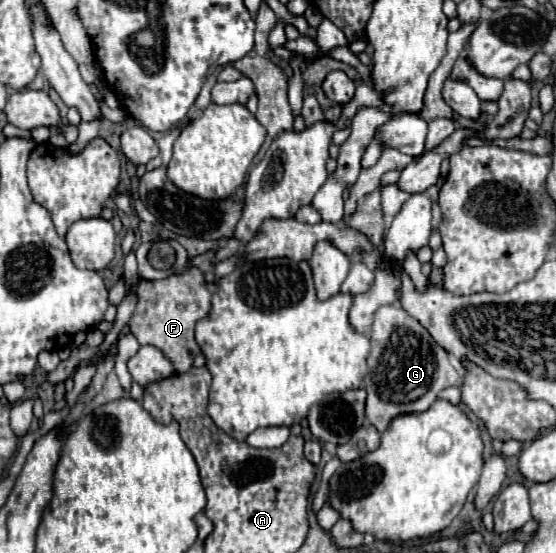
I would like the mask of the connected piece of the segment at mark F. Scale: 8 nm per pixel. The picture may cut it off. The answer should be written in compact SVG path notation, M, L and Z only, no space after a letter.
M189 269L163 281L143 281L139 283L137 293L139 303L129 321L131 333L139 345L153 345L161 349L173 361L177 373L187 371L193 365L195 355L201 353L195 341L195 325L211 313L211 293L203 283L203 273L199 269Z

